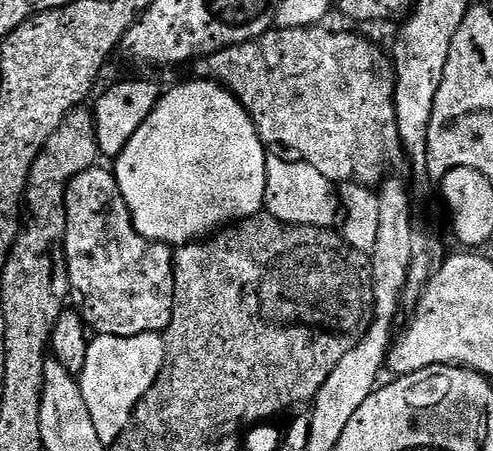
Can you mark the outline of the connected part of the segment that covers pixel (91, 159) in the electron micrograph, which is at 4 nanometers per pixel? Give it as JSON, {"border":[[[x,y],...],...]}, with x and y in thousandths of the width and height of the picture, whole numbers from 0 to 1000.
{"border":[[[174,235],[156,237],[132,259],[132,268],[124,268],[124,277],[108,295],[108,304],[99,304],[99,313],[83,330],[83,339],[75,348],[75,357],[63,370],[59,384],[59,401],[55,404],[55,428],[51,435],[51,468],[63,475],[63,497],[53,497],[51,521],[63,530],[79,530],[87,521],[87,530],[79,530],[71,539],[71,548],[79,557],[95,557],[103,548],[103,537],[112,528],[122,528],[124,512],[116,501],[103,503],[112,492],[116,497],[124,486],[124,470],[130,466],[130,441],[134,437],[136,408],[148,401],[148,392],[156,392],[164,384],[172,384],[181,373],[195,368],[197,355],[203,350],[201,317],[193,308],[193,259],[191,253]]]}

